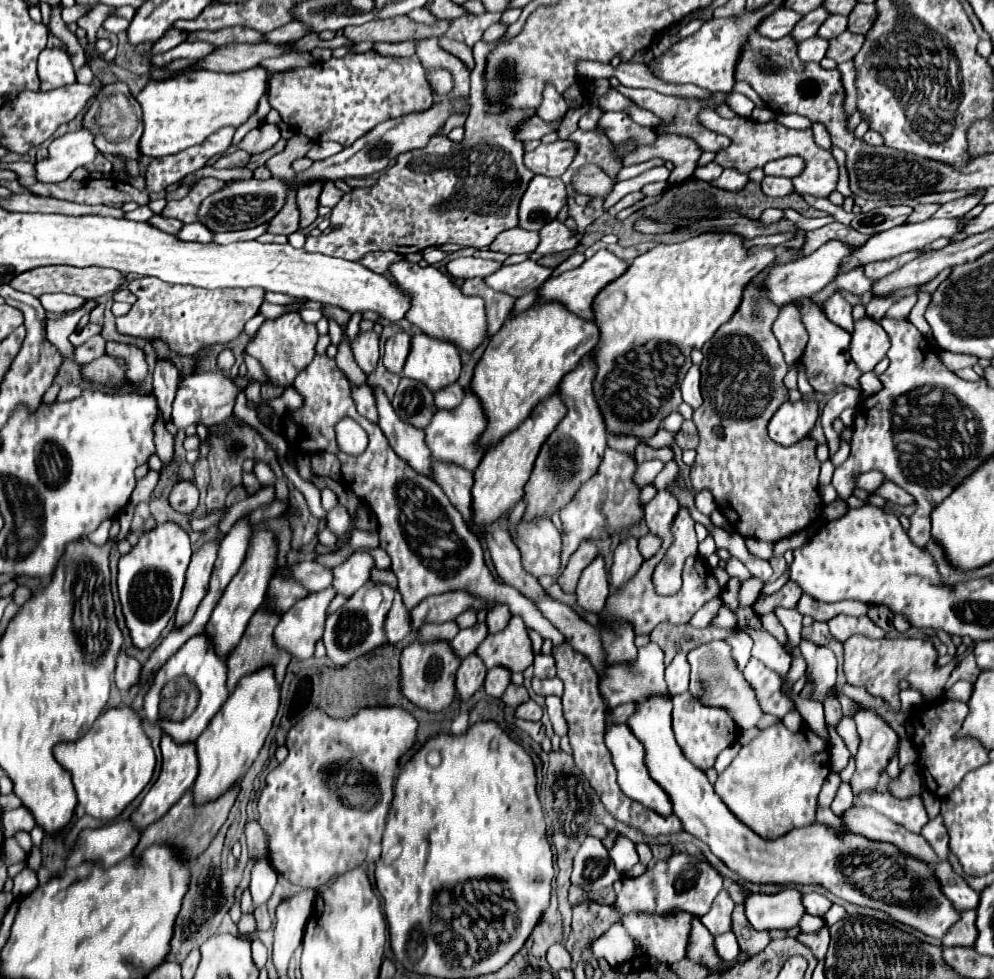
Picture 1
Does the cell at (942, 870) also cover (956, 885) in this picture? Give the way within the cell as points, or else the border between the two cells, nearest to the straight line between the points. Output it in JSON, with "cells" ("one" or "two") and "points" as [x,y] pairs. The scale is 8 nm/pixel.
{"cells":"one","points":[[950,877]]}

